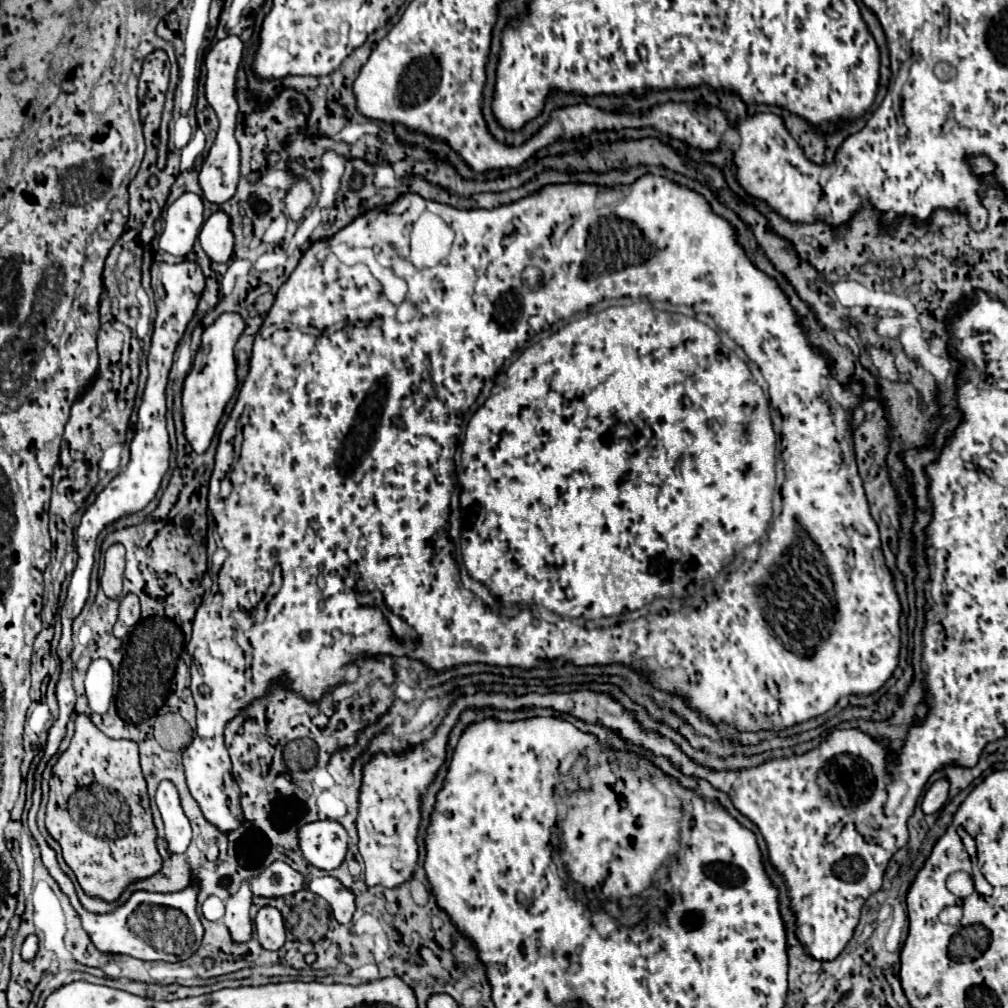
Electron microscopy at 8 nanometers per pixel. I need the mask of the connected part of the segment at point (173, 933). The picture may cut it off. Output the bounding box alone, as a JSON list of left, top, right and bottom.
[30,813,204,963]

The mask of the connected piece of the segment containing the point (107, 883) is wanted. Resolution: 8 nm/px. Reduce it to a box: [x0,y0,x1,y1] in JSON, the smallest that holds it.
[46,715,162,903]

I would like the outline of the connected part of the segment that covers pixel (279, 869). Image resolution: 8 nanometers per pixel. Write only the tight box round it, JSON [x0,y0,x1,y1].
[250,861,308,897]

